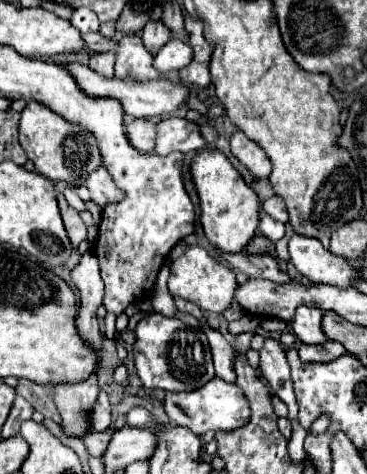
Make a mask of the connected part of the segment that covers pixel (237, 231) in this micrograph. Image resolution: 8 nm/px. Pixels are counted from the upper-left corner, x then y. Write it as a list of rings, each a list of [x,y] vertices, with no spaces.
[[[203,151],[191,163],[191,175],[199,193],[201,225],[211,247],[223,255],[243,253],[247,243],[257,235],[261,203],[253,189],[245,185],[237,169],[227,161],[221,151]]]

